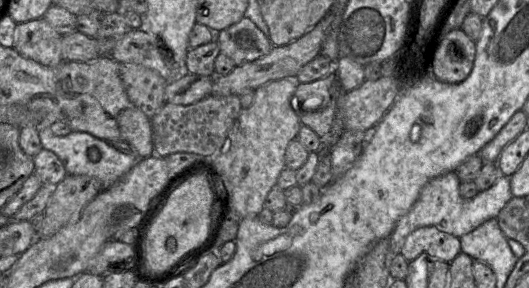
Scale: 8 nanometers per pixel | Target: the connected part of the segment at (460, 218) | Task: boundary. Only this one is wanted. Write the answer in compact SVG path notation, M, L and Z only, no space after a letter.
M454 171L430 180L421 190L418 199L397 222L389 237L391 250L401 254L407 236L420 227L436 227L458 238L474 231L486 221L496 218L505 205L512 199L510 177L501 175L489 189L481 191L473 199L464 199L459 192L460 180Z

